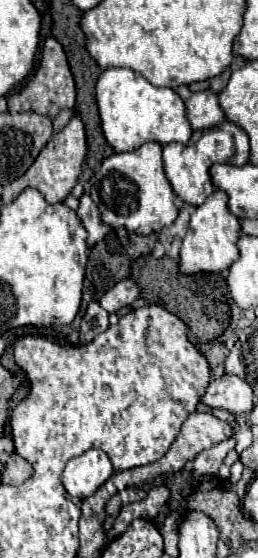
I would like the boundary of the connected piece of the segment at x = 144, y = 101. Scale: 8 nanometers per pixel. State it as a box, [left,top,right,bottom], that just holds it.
[95,68,191,152]

